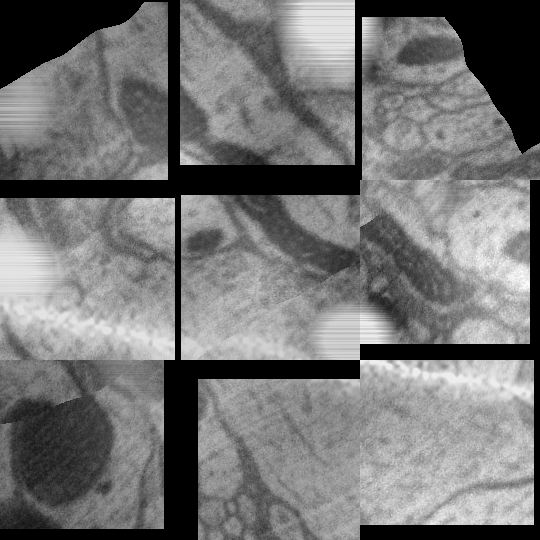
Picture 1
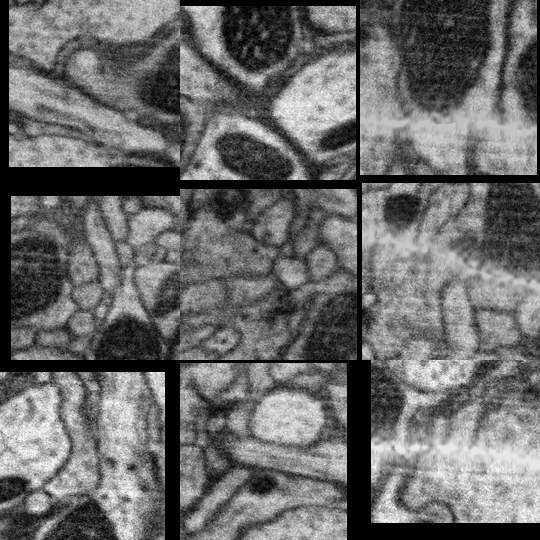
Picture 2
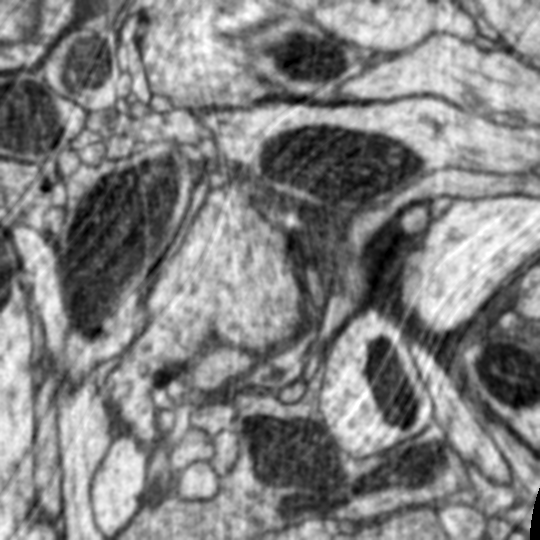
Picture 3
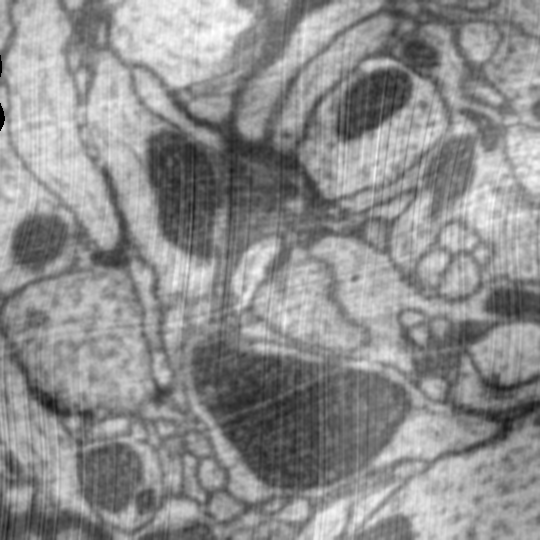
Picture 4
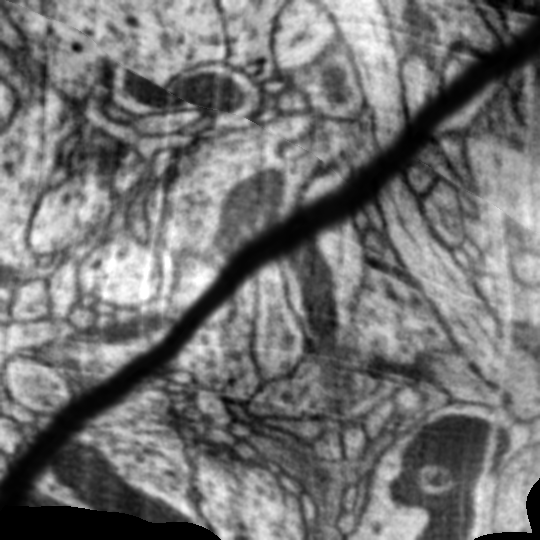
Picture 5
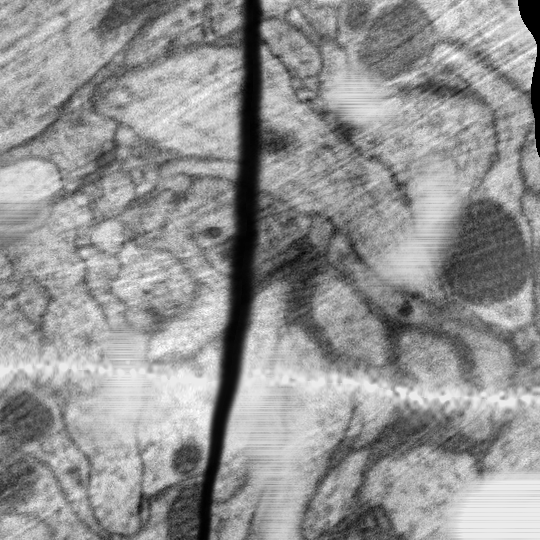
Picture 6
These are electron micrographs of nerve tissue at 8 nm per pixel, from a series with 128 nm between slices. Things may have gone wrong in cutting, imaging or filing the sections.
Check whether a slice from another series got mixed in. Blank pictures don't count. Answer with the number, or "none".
5

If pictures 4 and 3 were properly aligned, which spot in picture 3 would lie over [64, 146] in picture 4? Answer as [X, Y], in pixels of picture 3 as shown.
[422, 78]

